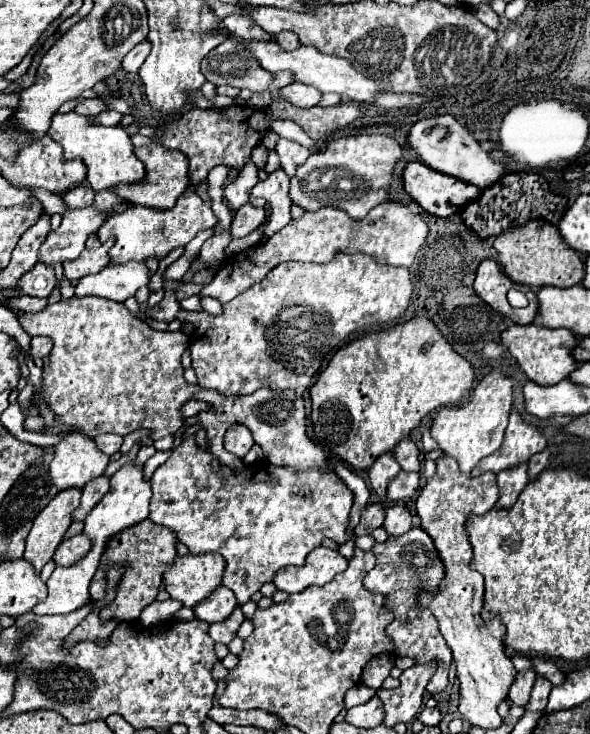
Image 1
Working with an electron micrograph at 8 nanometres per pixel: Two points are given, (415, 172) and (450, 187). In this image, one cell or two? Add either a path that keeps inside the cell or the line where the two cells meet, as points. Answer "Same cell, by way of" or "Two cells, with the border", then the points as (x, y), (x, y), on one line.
Same cell, by way of (424, 173)

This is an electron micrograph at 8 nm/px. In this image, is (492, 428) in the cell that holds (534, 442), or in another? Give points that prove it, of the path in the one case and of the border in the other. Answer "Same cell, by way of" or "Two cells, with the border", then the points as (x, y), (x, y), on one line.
Two cells, with the border (477, 465), (484, 457), (497, 453), (498, 449), (502, 446), (505, 430), (509, 423), (509, 416), (511, 410), (513, 410)

